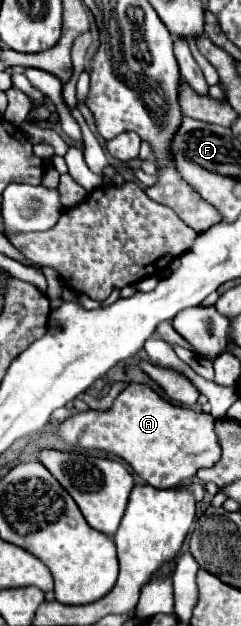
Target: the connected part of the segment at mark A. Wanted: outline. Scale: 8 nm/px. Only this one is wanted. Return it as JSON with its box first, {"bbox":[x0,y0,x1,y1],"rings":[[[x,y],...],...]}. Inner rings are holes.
{"bbox":[57,383,221,489],"rings":[[[131,383],[107,411],[79,411],[57,425],[57,437],[71,447],[97,449],[121,457],[133,471],[157,489],[173,489],[189,481],[197,469],[211,467],[221,457],[211,413],[173,405],[145,383]]]}

